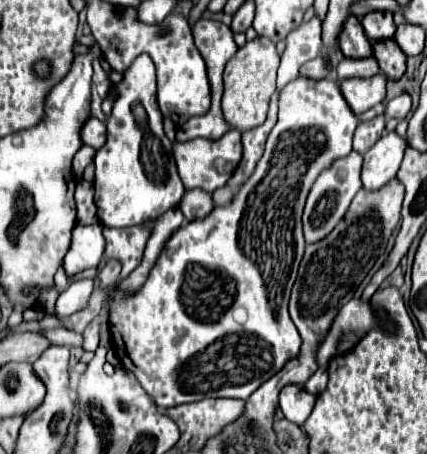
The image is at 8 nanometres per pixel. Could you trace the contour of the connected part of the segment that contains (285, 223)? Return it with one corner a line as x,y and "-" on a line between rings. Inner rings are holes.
295,78
279,94
279,120
267,138
265,154
259,160
253,176
241,186
241,190
233,198
233,202
229,206
215,206
211,216
207,216
203,220
189,222
187,226
181,226
167,240
157,264
153,266
153,270
149,274
149,280
145,282
145,286
137,294
123,296
115,290
107,292
107,296
113,298
111,300
111,318
109,318
110,332
115,330
115,332
123,334
127,354
133,362
131,370
139,378
139,382
147,390
147,394
151,394
151,398
155,400
155,404
159,408
171,408
171,406
179,406
179,404
187,404
187,402
197,402
203,398
225,398
225,396
227,398
249,398
267,378
277,374
289,358
295,358
299,354
301,336
289,316
287,306
289,306
289,292
291,292
291,286
297,278
297,268
299,268
299,262
301,262
303,250
305,250
303,232
301,232
301,214
303,214
307,194
309,194
313,182
317,180
317,176
323,170
327,170
337,158
345,158
351,152
351,140
353,140
355,128
357,128
357,118
351,114
351,108
347,106
345,98
341,96
341,90
337,88
337,84
333,80

